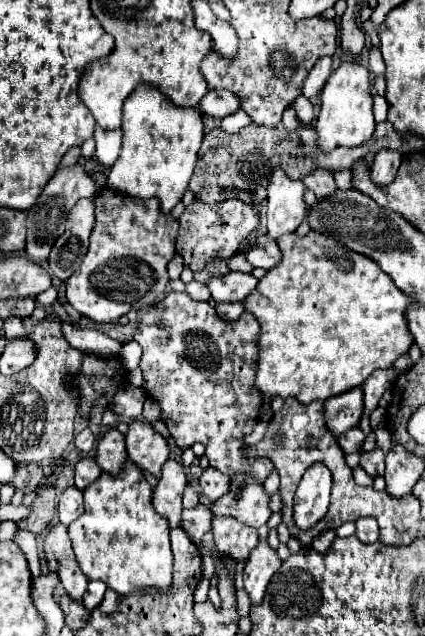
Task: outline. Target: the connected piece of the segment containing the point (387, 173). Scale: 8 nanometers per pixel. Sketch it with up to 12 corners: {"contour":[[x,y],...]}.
{"contour":[[392,149],[378,151],[372,163],[372,181],[394,181],[402,155]]}

